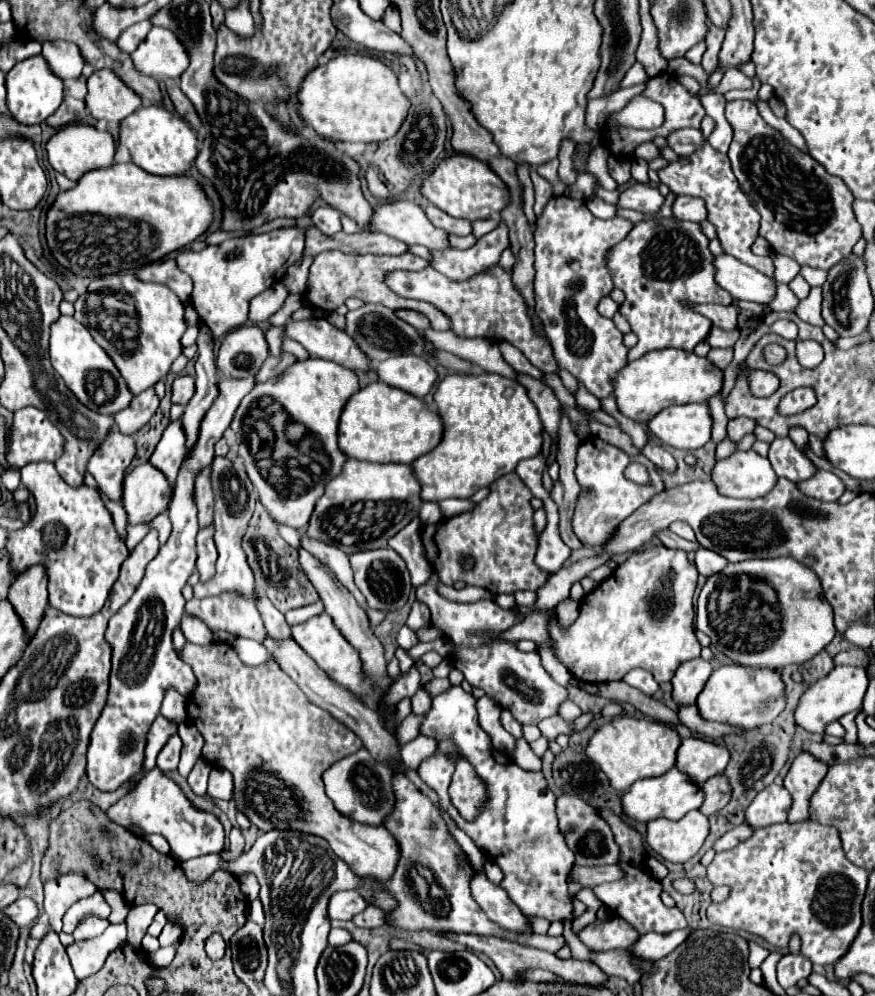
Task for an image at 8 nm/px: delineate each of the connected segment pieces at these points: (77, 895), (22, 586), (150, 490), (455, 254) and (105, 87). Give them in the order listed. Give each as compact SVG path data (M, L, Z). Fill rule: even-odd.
M69 870L51 880L43 882L45 886L45 912L49 916L49 924L55 932L61 932L61 918L71 904L77 900L91 896L97 888L81 870Z
M35 564L31 570L15 576L9 588L9 600L21 616L27 634L33 636L47 606L47 572L43 564Z
M141 464L125 474L121 506L127 512L127 524L151 522L167 508L169 500L169 482L151 464Z
M501 222L493 232L481 236L475 242L475 246L469 250L455 250L453 248L453 250L443 250L441 254L439 252L431 252L431 254L435 258L435 262L433 262L435 270L441 270L451 280L469 280L471 276L477 276L479 272L487 272L487 268L491 264L497 264L497 260L505 248L509 248L509 238L507 238L507 226Z
M97 70L87 78L85 104L95 120L121 122L141 106L141 98L111 70Z

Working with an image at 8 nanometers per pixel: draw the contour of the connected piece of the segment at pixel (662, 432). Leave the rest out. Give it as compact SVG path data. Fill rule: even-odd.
M683 404L671 406L653 416L647 422L651 434L655 434L663 444L697 450L711 438L711 416L707 404Z

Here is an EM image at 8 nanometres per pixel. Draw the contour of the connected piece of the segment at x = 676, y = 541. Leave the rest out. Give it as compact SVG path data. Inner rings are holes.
M665 528L663 532L657 532L657 538L659 538L661 544L665 544L667 548L679 548L679 550L685 550L685 552L691 552L691 550L695 552L695 550L699 548L695 542L687 542L687 540L675 536L669 528Z

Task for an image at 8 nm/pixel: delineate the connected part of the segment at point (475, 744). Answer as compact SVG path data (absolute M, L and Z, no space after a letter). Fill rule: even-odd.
M451 686L449 690L445 690L443 694L433 698L433 708L425 714L425 722L421 726L421 732L427 736L437 738L439 748L443 750L439 756L431 756L427 760L423 760L423 764L419 766L417 774L421 776L423 782L427 782L441 798L443 808L449 812L449 816L457 822L457 826L481 848L485 848L489 852L489 856L501 866L503 870L503 880L501 886L507 890L509 898L519 906L519 910L523 914L537 914L537 916L545 916L549 920L563 920L563 918L571 918L571 896L567 892L567 874L575 862L575 854L571 852L571 848L567 848L565 836L559 830L559 820L555 814L555 796L553 792L547 788L547 782L543 778L541 772L525 772L521 770L515 762L506 754L500 754L493 748L491 738L481 730L479 722L477 722L477 700L471 692L465 692L461 686ZM451 752L455 756L461 756L465 760L469 760L475 774L483 780L485 790L487 790L487 800L479 812L479 816L469 822L465 820L459 810L453 806L453 802L449 800L449 784L451 784L451 776L455 770L455 764L451 758L447 758L445 754Z

